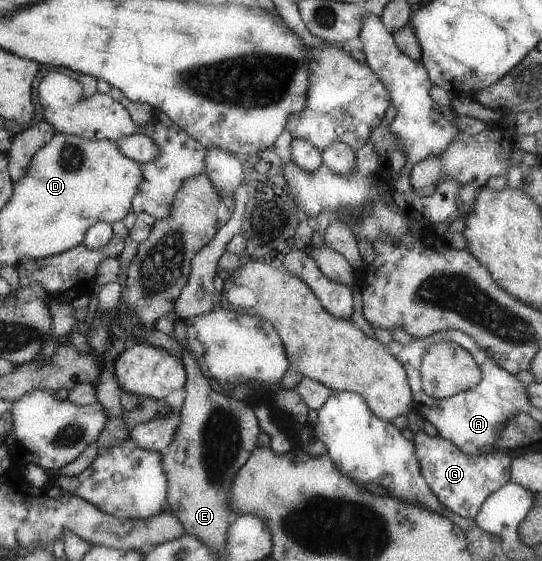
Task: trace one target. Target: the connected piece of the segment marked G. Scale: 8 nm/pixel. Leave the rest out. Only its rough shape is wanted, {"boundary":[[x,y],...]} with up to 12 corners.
{"boundary":[[417,431],[419,473],[435,497],[474,519],[510,481],[510,455],[467,455]]}

